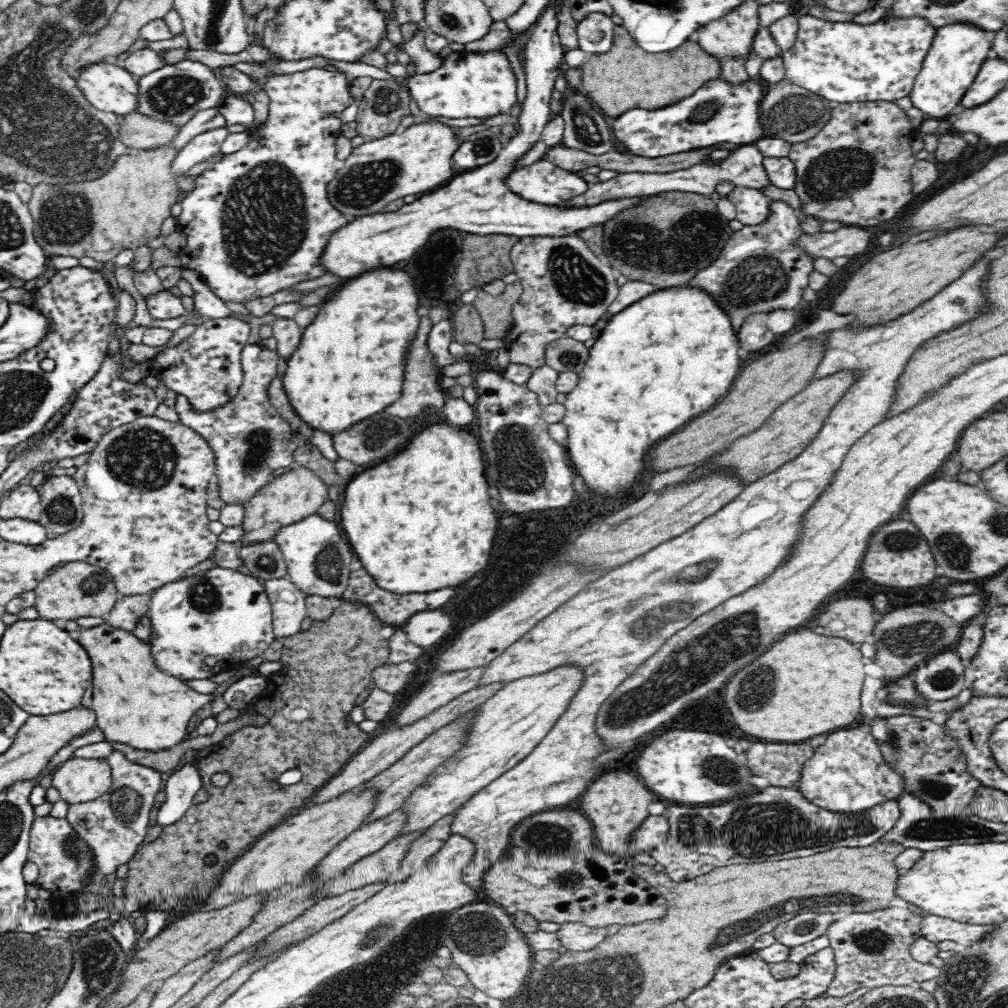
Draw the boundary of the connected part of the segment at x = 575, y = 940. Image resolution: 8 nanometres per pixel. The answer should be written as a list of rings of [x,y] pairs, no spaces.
[[[566,922],[560,924],[556,933],[561,946],[568,951],[589,951],[599,946],[608,936],[619,932],[619,925],[594,928],[584,923]]]

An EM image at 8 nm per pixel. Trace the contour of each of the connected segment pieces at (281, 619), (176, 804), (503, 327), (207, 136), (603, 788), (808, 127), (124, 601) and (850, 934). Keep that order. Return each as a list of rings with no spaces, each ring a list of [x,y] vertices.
[[[282,577],[263,582],[271,602],[275,635],[288,638],[300,632],[302,620],[307,616],[306,594],[290,577]]]
[[[194,762],[181,764],[166,780],[166,800],[156,814],[157,824],[165,827],[180,820],[193,805],[192,798],[202,787],[202,777]]]
[[[520,281],[507,284],[502,294],[493,296],[479,288],[472,304],[484,323],[484,338],[506,339],[513,325],[512,307],[522,294]]]
[[[226,126],[222,128],[212,128],[208,132],[202,132],[188,142],[182,150],[177,152],[171,164],[171,171],[178,176],[184,176],[194,164],[206,162],[208,158],[220,152],[220,145],[224,142],[229,132]]]
[[[618,772],[618,774],[606,774],[600,780],[596,780],[592,788],[588,788],[588,792],[582,796],[580,808],[592,823],[594,836],[600,844],[599,848],[625,858],[626,846],[632,840],[630,834],[648,818],[648,806],[652,802],[656,802],[654,794],[642,784],[640,778],[626,772]]]
[[[784,78],[780,82],[770,85],[759,104],[763,136],[781,138],[792,144],[806,142],[824,128],[832,116],[832,110],[832,102],[827,101],[822,95],[806,90]]]
[[[154,591],[134,596],[118,595],[114,608],[104,616],[104,619],[114,628],[126,629],[132,633],[136,622],[142,616],[148,615],[152,594]]]
[[[886,908],[886,910],[878,910],[878,912],[838,915],[834,922],[828,926],[826,935],[829,939],[829,946],[835,953],[835,974],[830,986],[826,988],[825,995],[842,997],[860,988],[869,990],[886,985],[915,986],[925,980],[937,978],[939,968],[918,962],[910,955],[910,948],[914,945],[914,942],[923,938],[921,932],[922,920],[924,920],[924,917],[913,914],[909,908]]]

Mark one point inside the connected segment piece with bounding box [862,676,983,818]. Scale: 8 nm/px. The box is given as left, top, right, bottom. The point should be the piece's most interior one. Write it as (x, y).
(933, 765)

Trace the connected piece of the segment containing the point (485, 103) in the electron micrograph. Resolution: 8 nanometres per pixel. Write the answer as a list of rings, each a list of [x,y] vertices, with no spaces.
[[[500,51],[486,53],[452,52],[443,65],[428,74],[412,75],[406,84],[423,116],[444,118],[490,118],[507,114],[516,103],[517,78],[510,61]]]

